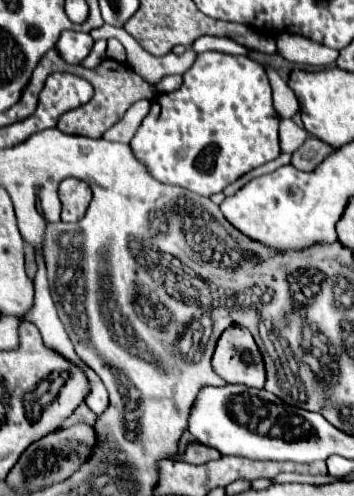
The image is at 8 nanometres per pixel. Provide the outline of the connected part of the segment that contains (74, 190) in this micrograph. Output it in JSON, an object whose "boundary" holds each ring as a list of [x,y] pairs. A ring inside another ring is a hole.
{"boundary":[[[65,178],[59,184],[59,200],[61,200],[61,220],[63,222],[77,222],[85,214],[85,208],[91,200],[91,188],[77,180],[77,178]]]}

